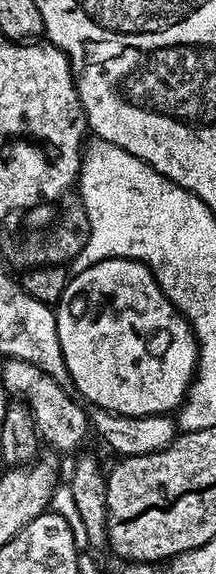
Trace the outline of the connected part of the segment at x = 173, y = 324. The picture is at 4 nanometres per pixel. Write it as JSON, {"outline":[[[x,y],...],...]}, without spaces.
{"outline":[[[108,257],[89,270],[91,273],[84,269],[75,273],[79,289],[87,289],[83,293],[87,297],[87,313],[79,321],[79,383],[75,393],[88,406],[105,408],[121,416],[174,414],[191,388],[199,363],[199,347],[191,324],[163,294],[148,265],[124,257]]]}

